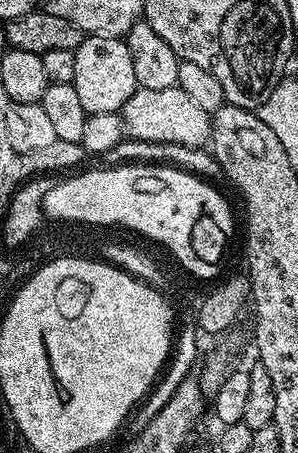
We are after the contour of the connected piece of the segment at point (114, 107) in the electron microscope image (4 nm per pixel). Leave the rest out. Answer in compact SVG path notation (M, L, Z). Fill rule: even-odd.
M87 35L75 51L77 59L71 84L81 99L81 107L90 115L109 111L119 113L126 101L139 88L137 75L133 72L133 55L129 55L126 40L121 37Z

